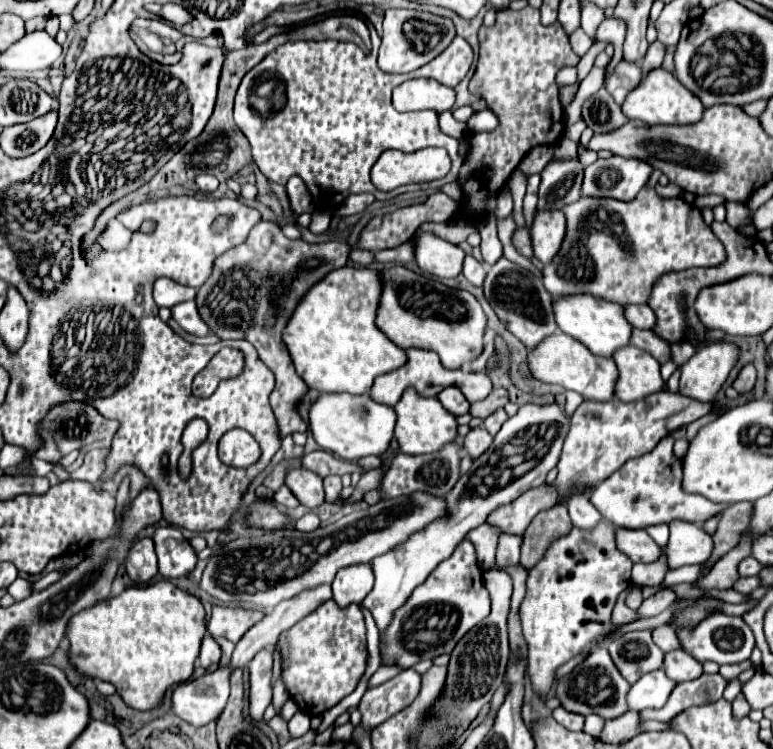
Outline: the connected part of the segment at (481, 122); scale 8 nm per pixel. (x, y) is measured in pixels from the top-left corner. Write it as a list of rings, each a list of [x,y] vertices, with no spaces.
[[[490,109],[474,111],[474,115],[468,119],[466,125],[470,131],[490,131],[496,127],[496,115]]]

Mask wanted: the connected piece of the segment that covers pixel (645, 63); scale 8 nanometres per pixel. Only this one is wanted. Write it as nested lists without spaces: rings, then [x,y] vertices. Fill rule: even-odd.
[[[654,41],[654,43],[648,47],[646,57],[642,59],[642,71],[644,71],[644,75],[646,75],[648,71],[652,71],[652,69],[656,69],[656,67],[662,65],[664,53],[666,53],[666,47],[662,47],[660,41]]]

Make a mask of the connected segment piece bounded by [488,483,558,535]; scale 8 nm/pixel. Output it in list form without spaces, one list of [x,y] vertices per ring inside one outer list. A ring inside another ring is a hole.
[[[544,483],[538,489],[526,491],[516,501],[498,507],[488,517],[488,523],[500,527],[506,533],[522,535],[534,515],[538,515],[540,511],[546,511],[554,505],[558,505],[558,493],[554,493],[554,489],[550,489],[548,483]]]

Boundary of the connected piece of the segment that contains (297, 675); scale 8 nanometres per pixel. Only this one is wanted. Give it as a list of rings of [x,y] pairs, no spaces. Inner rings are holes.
[[[326,601],[314,613],[298,621],[286,633],[280,635],[284,657],[284,683],[288,693],[296,701],[298,709],[310,717],[338,705],[350,695],[366,669],[366,625],[358,605],[340,609],[334,601]]]

